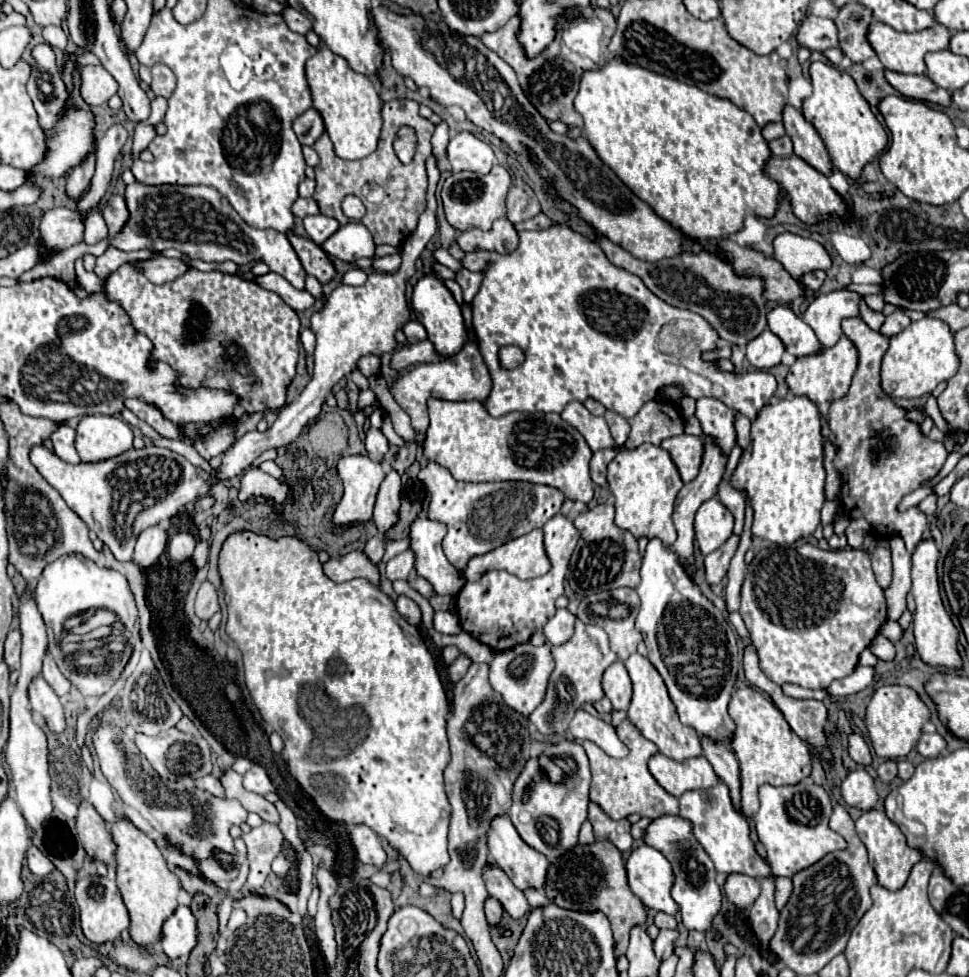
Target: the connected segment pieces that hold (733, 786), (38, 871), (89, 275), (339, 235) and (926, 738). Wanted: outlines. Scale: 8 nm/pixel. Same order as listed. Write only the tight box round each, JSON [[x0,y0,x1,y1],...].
[[701,739,739,811],[27,845,53,875],[75,258,104,293],[321,223,375,263],[917,733,945,759]]

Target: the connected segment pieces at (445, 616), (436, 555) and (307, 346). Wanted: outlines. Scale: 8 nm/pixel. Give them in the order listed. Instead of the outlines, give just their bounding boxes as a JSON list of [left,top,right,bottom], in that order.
[[433,611,461,635],[411,517,465,597],[300,328,316,356]]

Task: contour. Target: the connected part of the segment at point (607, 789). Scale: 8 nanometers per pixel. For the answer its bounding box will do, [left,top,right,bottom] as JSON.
[583,719,679,819]

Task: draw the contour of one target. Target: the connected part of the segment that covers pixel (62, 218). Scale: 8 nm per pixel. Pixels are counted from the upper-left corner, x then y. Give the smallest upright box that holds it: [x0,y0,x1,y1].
[41,207,83,251]

